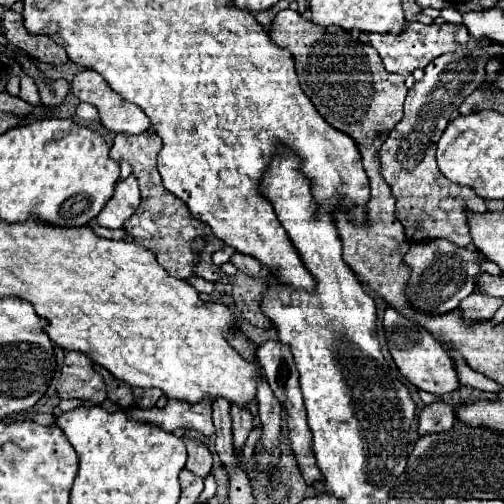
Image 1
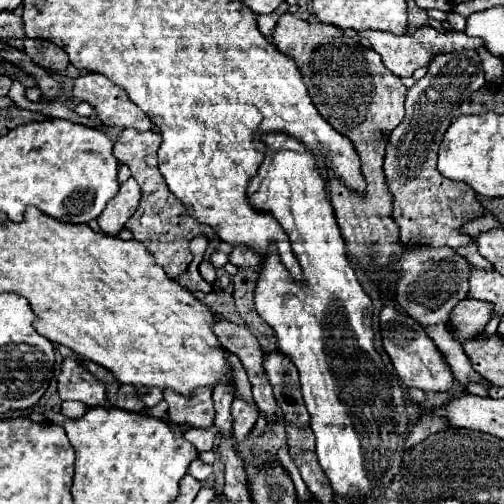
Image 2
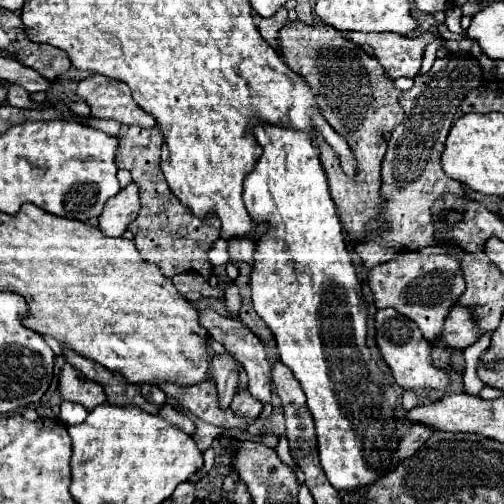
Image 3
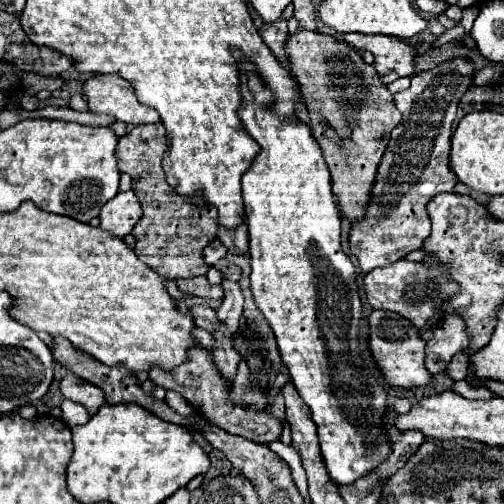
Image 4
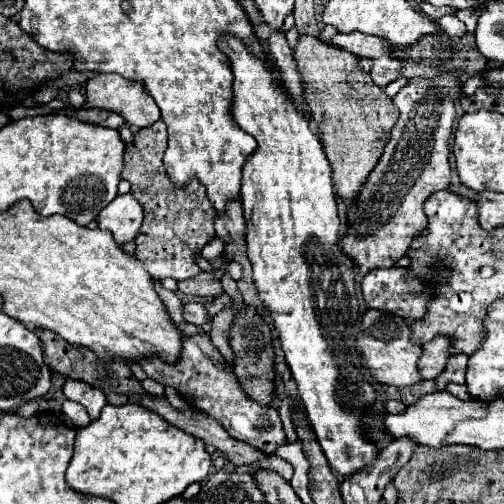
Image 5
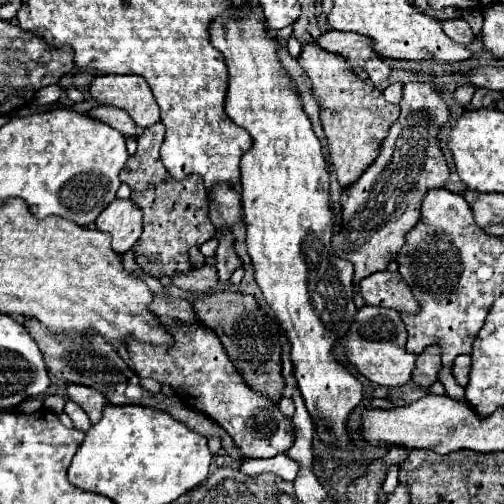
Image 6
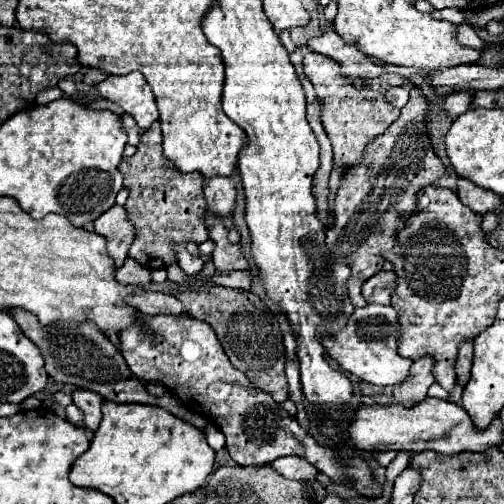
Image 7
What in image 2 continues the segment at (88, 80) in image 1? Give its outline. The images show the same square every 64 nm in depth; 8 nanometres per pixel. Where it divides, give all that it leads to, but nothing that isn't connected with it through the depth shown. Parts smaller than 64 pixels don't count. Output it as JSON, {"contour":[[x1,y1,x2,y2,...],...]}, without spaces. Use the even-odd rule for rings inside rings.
{"contour":[[84,74,74,80,72,94,94,106,98,118,108,128,134,128,138,132,150,130,150,118,126,96,120,86,112,84,102,74]]}

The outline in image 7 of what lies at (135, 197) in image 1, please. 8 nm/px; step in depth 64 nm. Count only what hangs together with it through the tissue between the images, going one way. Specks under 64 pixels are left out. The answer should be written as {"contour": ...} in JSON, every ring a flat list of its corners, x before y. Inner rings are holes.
{"contour":[[114,204,108,212,98,216,94,222,94,232,108,238,108,254,114,258,116,268,120,268,128,256,132,240,136,238,136,228,132,228,126,208]]}

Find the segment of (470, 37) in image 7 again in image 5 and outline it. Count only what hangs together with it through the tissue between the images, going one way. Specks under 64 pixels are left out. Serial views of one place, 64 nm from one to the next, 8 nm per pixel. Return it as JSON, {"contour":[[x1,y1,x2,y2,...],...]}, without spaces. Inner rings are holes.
{"contour":[[448,14,448,16,442,16,438,20,438,26,450,36,450,38,456,38,456,36,462,36,466,32,466,26,464,22,460,22,454,14]]}

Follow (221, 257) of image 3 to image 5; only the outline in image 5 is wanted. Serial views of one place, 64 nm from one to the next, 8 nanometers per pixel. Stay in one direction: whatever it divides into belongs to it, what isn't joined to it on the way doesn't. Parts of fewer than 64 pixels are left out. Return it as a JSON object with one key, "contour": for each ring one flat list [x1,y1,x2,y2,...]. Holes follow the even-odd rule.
{"contour":[[210,240,204,248,202,248,202,258,206,258,208,262,212,262,214,258,218,258,222,254,222,242,220,240]]}

